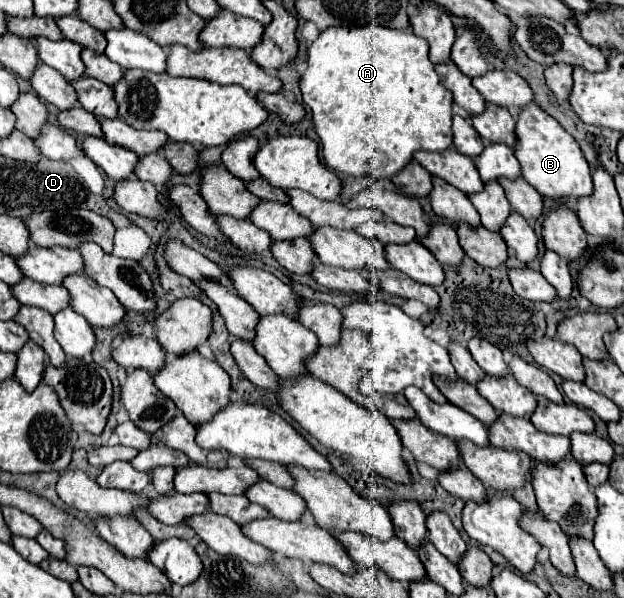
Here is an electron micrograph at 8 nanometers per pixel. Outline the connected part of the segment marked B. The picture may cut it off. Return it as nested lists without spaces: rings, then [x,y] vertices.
[[[535,101],[525,105],[519,111],[515,123],[515,157],[521,163],[521,175],[543,195],[549,199],[567,199],[575,195],[577,199],[583,195],[593,193],[591,169],[585,161],[579,145],[575,139],[549,115],[545,113]]]

